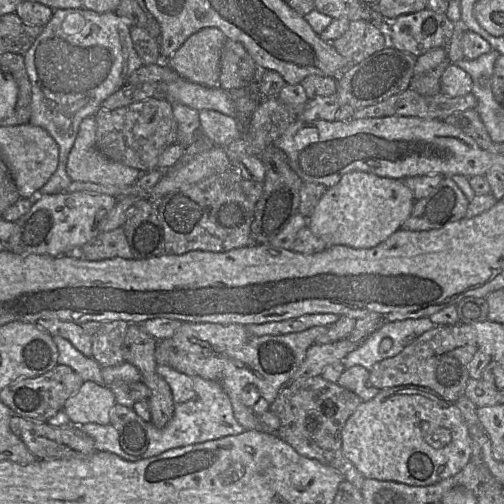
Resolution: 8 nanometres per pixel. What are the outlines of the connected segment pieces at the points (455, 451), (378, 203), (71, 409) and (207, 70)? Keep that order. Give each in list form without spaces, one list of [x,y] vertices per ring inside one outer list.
[[[415,385],[381,389],[371,400],[362,401],[353,414],[347,419],[341,434],[342,453],[344,457],[355,466],[364,478],[394,481],[411,486],[429,486],[454,476],[465,467],[465,465],[470,461],[472,455],[472,439],[462,415],[455,404],[447,402],[439,396],[435,396],[435,393],[429,388]]]
[[[363,171],[349,172],[333,187],[328,188],[320,202],[307,217],[307,227],[322,239],[328,246],[345,245],[353,248],[372,248],[389,238],[401,229],[403,223],[410,216],[415,198],[412,191],[402,179],[381,177]]]
[[[84,381],[79,391],[66,400],[62,410],[73,425],[107,425],[110,424],[110,410],[115,404],[115,396],[108,386]]]
[[[208,27],[192,34],[170,57],[168,64],[179,76],[206,87],[219,86],[220,59],[226,35]]]

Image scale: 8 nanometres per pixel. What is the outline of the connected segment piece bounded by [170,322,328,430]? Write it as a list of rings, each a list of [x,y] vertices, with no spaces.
[[[183,322],[171,337],[173,351],[170,367],[190,376],[218,382],[229,396],[234,416],[246,430],[265,430],[252,408],[245,406],[240,394],[247,385],[255,385],[261,396],[271,404],[294,377],[306,357],[308,349],[328,327],[315,326],[297,333],[255,336],[239,324]]]

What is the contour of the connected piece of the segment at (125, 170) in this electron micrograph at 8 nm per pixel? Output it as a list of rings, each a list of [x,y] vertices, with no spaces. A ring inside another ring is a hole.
[[[94,116],[80,124],[75,143],[68,156],[66,171],[72,181],[102,185],[130,186],[142,171],[115,162],[103,155],[96,146],[97,123]]]

